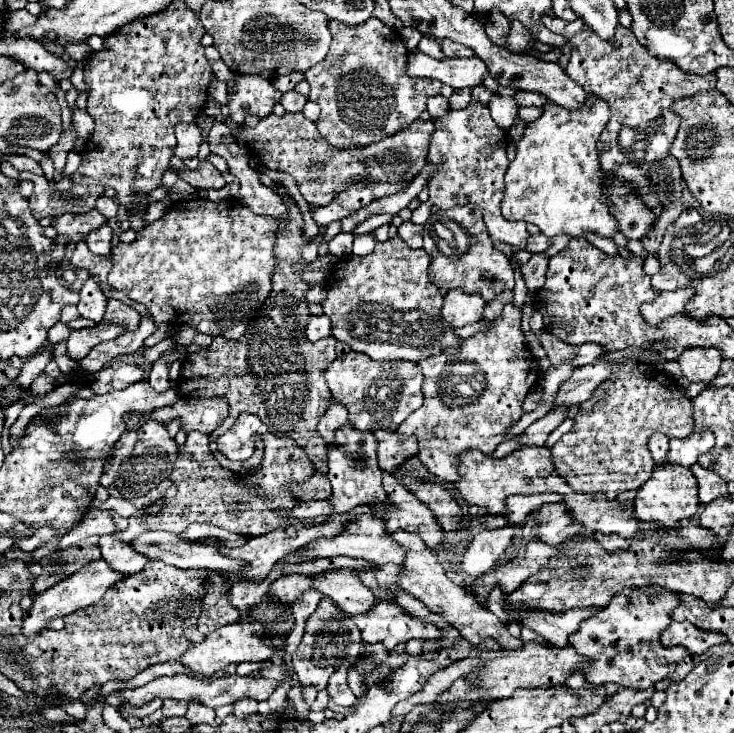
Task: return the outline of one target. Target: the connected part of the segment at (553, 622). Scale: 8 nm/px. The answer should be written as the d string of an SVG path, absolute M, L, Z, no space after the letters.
M577 608L569 610L563 614L549 614L549 612L537 612L531 610L521 618L521 626L527 626L535 630L539 636L555 644L557 648L567 646L567 636L579 630L581 620L593 616L597 610L595 608Z

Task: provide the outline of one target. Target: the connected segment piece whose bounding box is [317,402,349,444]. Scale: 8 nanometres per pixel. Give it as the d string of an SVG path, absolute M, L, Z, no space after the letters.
M331 402L327 412L323 414L321 422L317 424L317 430L319 434L327 440L327 444L335 444L335 432L337 428L341 428L341 424L347 424L347 408L343 404L337 404L337 402Z

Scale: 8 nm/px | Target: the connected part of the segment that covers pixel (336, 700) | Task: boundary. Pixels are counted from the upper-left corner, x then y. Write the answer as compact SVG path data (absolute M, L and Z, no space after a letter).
M341 666L329 680L327 686L329 692L329 702L335 706L353 706L357 702L355 694L351 692L351 688L347 686L347 668Z

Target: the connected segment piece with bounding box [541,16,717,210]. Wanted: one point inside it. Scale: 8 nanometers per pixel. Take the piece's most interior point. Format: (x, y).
(639, 89)

